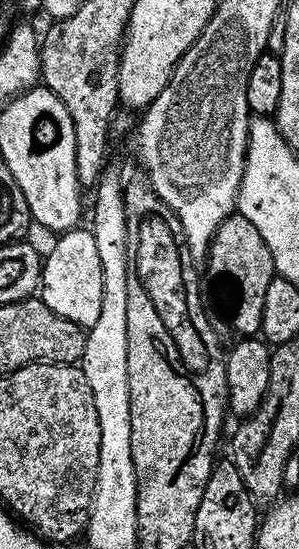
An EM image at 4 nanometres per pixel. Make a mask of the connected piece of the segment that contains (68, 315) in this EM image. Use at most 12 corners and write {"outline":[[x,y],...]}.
{"outline":[[93,229],[59,233],[40,297],[56,316],[100,320],[102,269]]}

